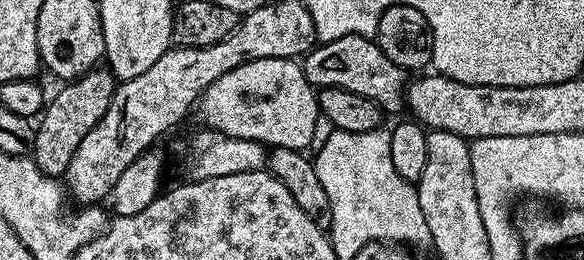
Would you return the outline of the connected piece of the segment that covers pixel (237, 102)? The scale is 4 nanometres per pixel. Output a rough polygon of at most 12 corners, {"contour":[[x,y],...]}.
{"contour":[[294,59],[237,65],[197,104],[204,128],[310,148],[316,88]]}

